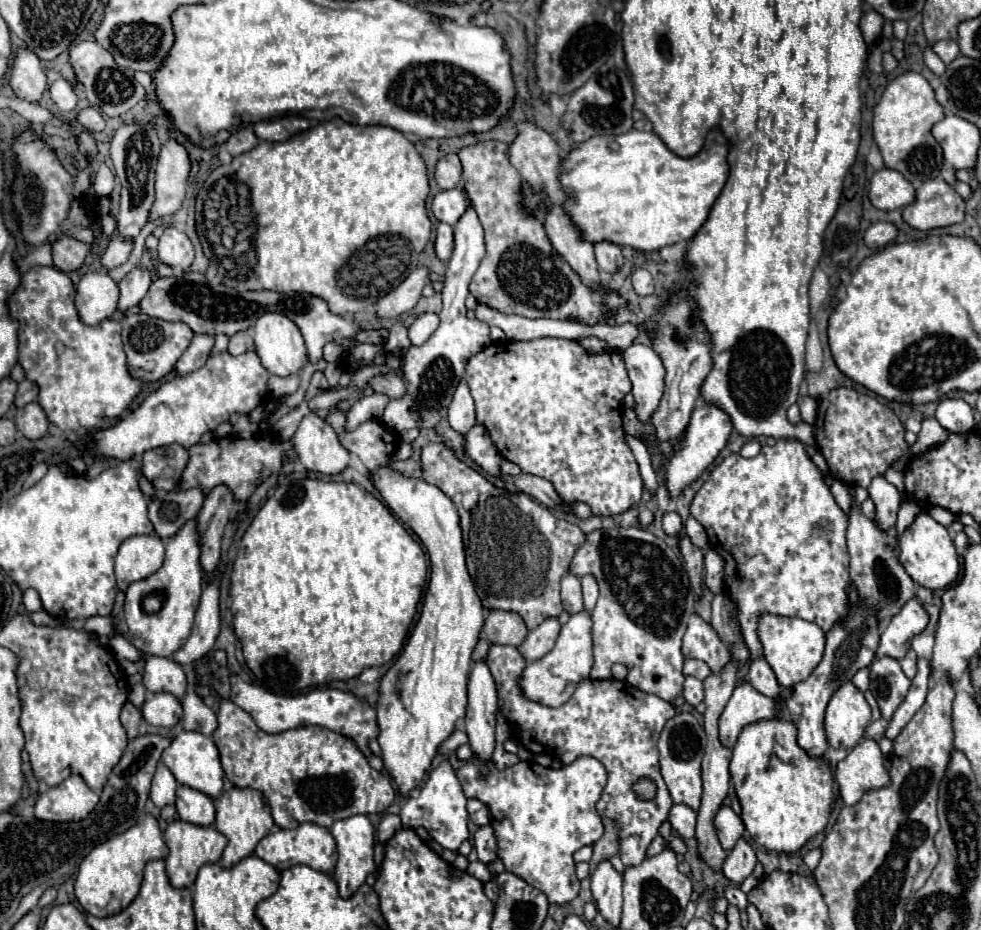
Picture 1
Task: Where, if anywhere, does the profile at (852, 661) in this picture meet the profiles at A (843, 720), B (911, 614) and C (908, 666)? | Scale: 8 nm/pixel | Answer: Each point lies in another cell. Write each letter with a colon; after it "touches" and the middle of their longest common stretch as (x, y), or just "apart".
A: touches (825, 711)
B: touches (878, 644)
C: apart

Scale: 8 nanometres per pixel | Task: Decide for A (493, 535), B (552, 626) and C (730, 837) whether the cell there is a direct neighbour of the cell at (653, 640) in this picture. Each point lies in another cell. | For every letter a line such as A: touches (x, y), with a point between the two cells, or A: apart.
A: touches (574, 553)
B: apart
C: apart

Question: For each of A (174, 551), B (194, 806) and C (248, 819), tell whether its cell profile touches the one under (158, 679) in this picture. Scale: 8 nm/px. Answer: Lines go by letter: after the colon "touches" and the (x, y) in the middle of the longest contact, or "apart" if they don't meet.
A: touches (159, 655)
B: apart
C: apart

